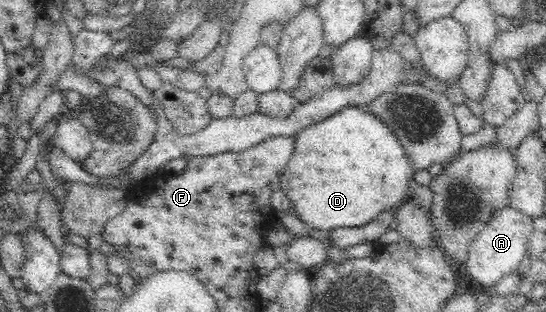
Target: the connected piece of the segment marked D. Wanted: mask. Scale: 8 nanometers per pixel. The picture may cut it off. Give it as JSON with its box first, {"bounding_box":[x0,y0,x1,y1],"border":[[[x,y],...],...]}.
{"bounding_box":[280,106,415,230],"border":[[[347,106],[335,114],[294,134],[292,157],[282,170],[280,189],[292,203],[292,212],[312,229],[329,230],[365,226],[383,211],[394,209],[408,195],[409,181],[415,170],[407,162],[397,137],[374,114],[358,106]]]}

